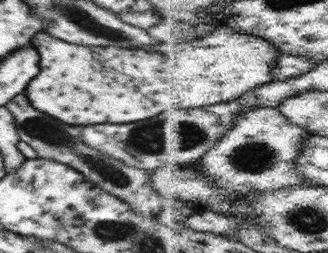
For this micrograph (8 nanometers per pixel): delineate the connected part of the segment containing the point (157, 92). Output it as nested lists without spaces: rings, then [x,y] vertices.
[[[223,25],[218,29],[205,30],[204,35],[185,44],[159,44],[145,50],[121,50],[121,48],[89,48],[75,46],[63,40],[51,38],[45,32],[33,36],[33,44],[41,54],[41,72],[27,86],[27,98],[33,108],[51,114],[53,118],[65,124],[127,124],[153,118],[163,110],[181,110],[181,108],[205,108],[223,102],[241,99],[243,95],[257,87],[276,80],[273,66],[281,59],[282,52],[274,42],[259,38],[253,34],[241,34]]]

